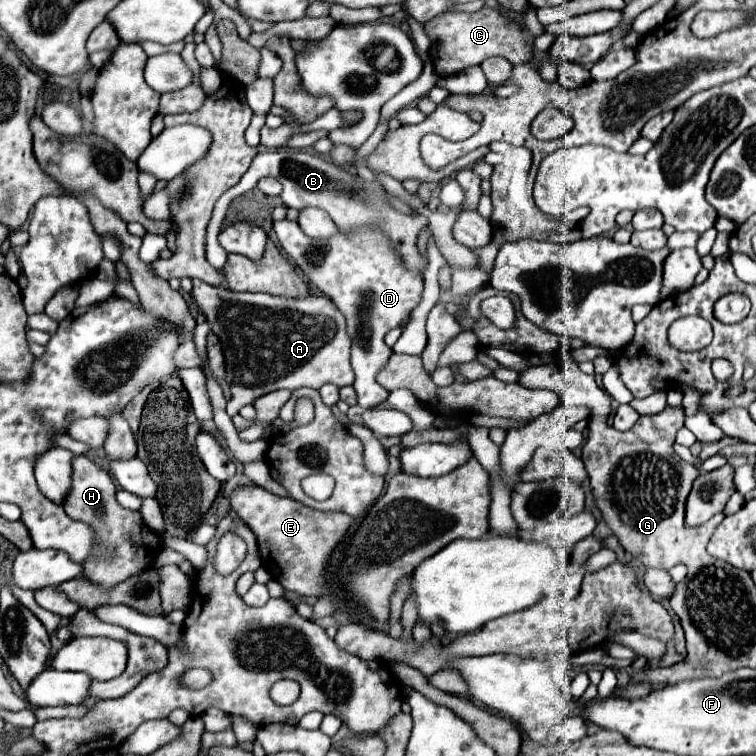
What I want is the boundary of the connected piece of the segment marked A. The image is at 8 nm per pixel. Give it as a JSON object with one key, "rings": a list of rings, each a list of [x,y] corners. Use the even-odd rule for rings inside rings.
{"rings":[[[193,279],[193,299],[203,311],[211,331],[219,337],[223,345],[227,383],[231,387],[233,399],[227,403],[227,415],[233,417],[243,405],[253,403],[257,397],[271,393],[275,389],[295,391],[299,387],[319,389],[325,383],[337,387],[353,385],[353,369],[349,363],[349,339],[345,331],[343,315],[333,307],[333,303],[323,295],[307,297],[279,297],[269,293],[237,293],[231,289],[209,285],[201,279]]]}

